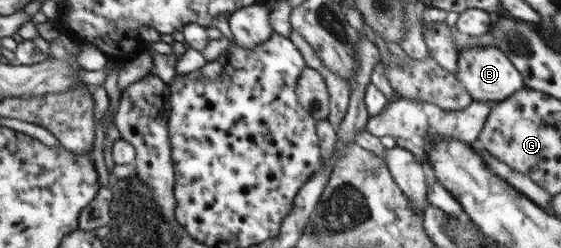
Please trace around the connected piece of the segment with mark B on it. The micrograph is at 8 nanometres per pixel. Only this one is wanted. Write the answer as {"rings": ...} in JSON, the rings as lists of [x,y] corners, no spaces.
{"rings":[[[465,47],[461,49],[457,59],[457,73],[459,82],[465,86],[465,90],[471,94],[471,99],[481,102],[499,102],[511,97],[515,91],[526,87],[524,76],[517,70],[511,57],[500,48],[491,47]]]}

